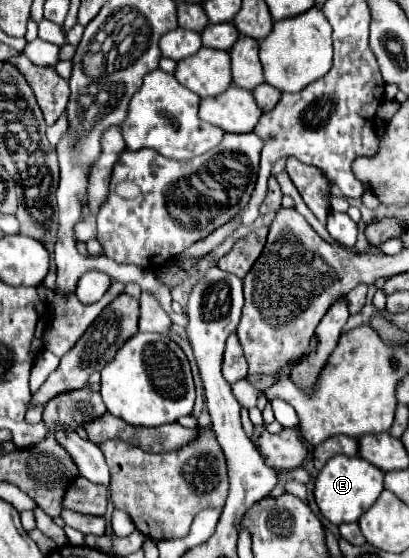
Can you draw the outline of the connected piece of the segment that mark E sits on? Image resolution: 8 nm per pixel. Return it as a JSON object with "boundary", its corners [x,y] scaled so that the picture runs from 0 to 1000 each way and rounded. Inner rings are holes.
{"boundary":[[[814,817],[775,849],[770,857],[770,900],[780,907],[780,918],[819,943],[839,935],[873,935],[878,925],[912,907],[912,900],[927,892],[936,878],[936,846],[917,839],[912,832],[892,828],[888,821],[868,817]]]}

